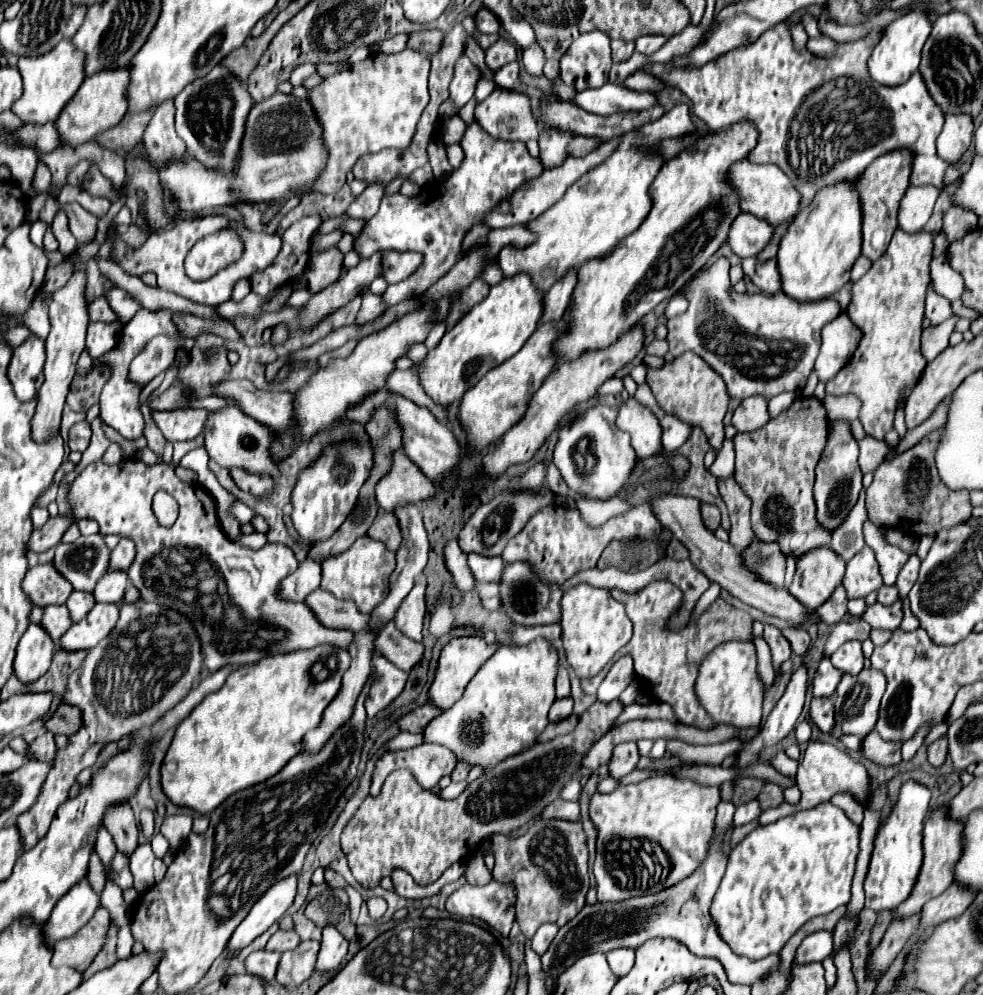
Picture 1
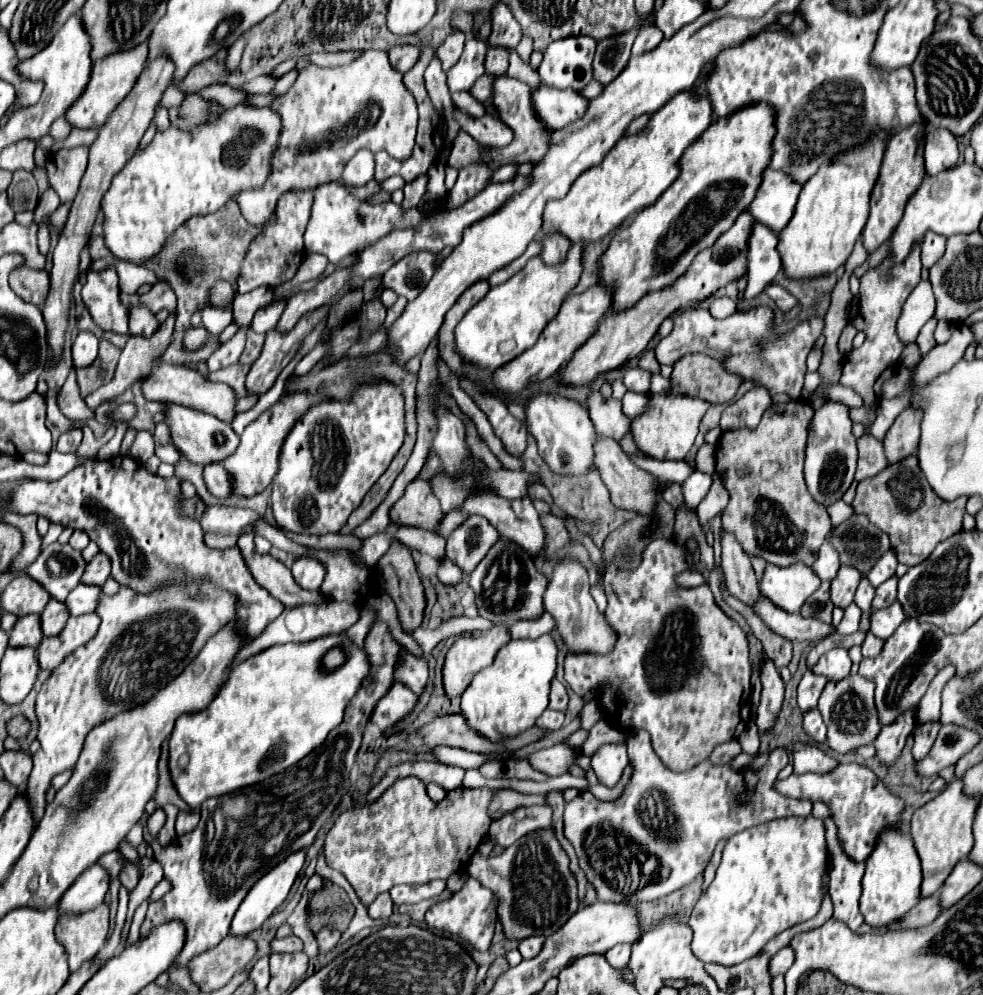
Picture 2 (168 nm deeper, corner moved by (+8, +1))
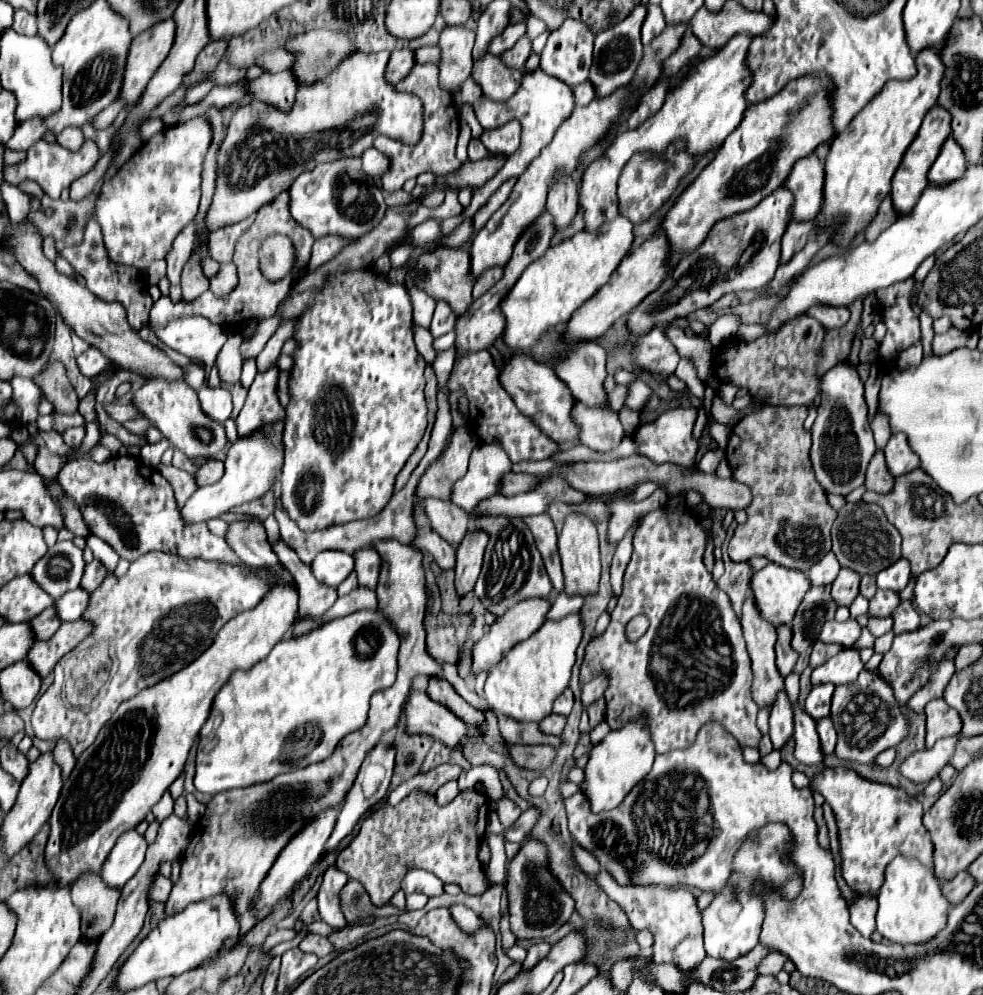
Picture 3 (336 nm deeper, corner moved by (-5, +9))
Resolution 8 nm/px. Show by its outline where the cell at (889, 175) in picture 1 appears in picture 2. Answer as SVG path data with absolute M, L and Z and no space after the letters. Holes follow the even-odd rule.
M912 124L910 128L896 132L886 144L880 176L878 176L878 180L872 188L872 196L870 196L870 216L862 230L862 240L864 240L864 248L868 250L868 254L872 254L880 244L884 244L890 238L896 224L902 220L908 198L916 192L916 188L922 182L922 174L924 174L924 160L920 156L922 136L924 136L924 126Z

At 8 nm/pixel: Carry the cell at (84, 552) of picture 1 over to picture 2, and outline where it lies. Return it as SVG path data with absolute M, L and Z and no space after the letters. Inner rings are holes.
M50 544L46 546L36 562L28 566L28 576L40 582L52 598L66 600L68 592L80 584L80 578L86 570L86 560L82 552L70 544Z

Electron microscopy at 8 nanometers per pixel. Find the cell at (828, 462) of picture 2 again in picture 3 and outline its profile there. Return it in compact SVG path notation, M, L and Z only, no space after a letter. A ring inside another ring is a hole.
M839 362L835 368L827 370L821 378L821 402L817 408L817 418L811 428L811 464L817 482L825 492L845 496L865 482L865 470L875 454L873 432L869 428L867 404L863 398L863 382L857 370Z

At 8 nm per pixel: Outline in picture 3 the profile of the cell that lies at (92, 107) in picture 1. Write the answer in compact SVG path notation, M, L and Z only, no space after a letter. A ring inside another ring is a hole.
M173 18L163 20L161 24L153 24L153 28L133 38L119 100L135 104L141 98L141 92L145 92L153 74L169 56L173 40L175 40Z

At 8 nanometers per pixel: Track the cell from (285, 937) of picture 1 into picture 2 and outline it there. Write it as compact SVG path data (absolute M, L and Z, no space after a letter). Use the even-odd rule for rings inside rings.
M292 934L292 936L286 936L286 938L282 938L282 940L274 938L274 940L270 942L270 950L272 950L272 952L300 952L300 950L302 950L302 940L296 938L294 934Z

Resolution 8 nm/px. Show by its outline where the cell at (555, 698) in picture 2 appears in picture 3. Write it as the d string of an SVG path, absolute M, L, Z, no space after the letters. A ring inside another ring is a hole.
M567 688L555 702L553 702L553 714L561 714L561 716L567 716L573 708L573 694L571 690Z

